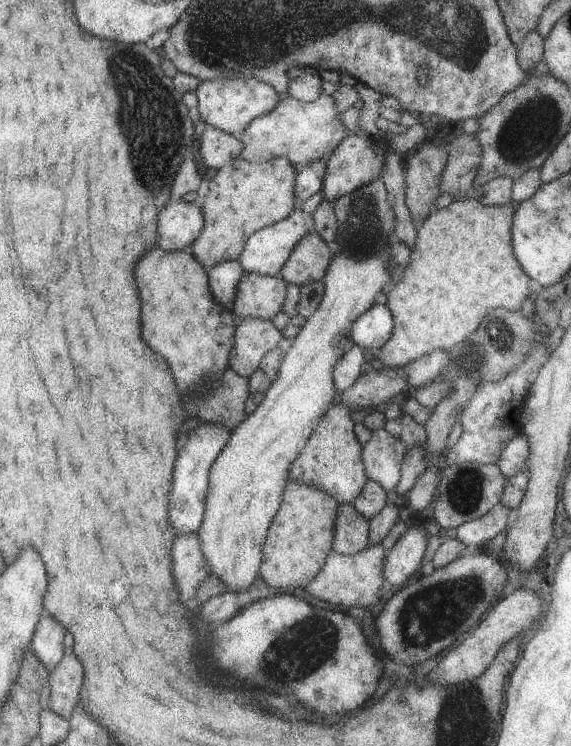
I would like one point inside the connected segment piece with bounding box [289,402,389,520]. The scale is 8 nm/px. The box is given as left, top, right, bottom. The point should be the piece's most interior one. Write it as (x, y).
(331, 461)

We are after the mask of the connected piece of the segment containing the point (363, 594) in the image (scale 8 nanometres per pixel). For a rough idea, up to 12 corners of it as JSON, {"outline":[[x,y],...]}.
{"outline":[[387,550],[329,552],[303,590],[329,606],[371,608]]}

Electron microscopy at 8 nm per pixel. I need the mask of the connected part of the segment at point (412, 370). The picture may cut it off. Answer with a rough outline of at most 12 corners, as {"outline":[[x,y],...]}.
{"outline":[[431,350],[401,368],[411,390],[441,378],[449,350]]}

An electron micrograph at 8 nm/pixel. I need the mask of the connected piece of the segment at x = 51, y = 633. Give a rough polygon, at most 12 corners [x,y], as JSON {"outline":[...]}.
{"outline":[[47,612],[29,648],[47,670],[63,656],[63,626]]}

